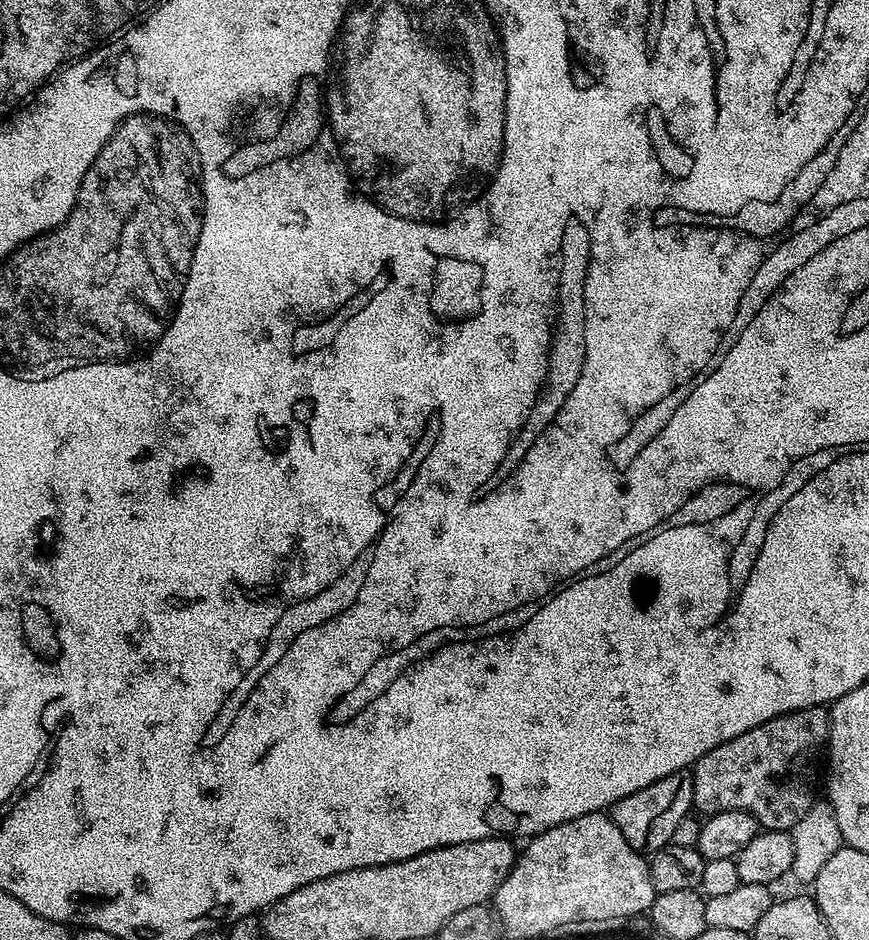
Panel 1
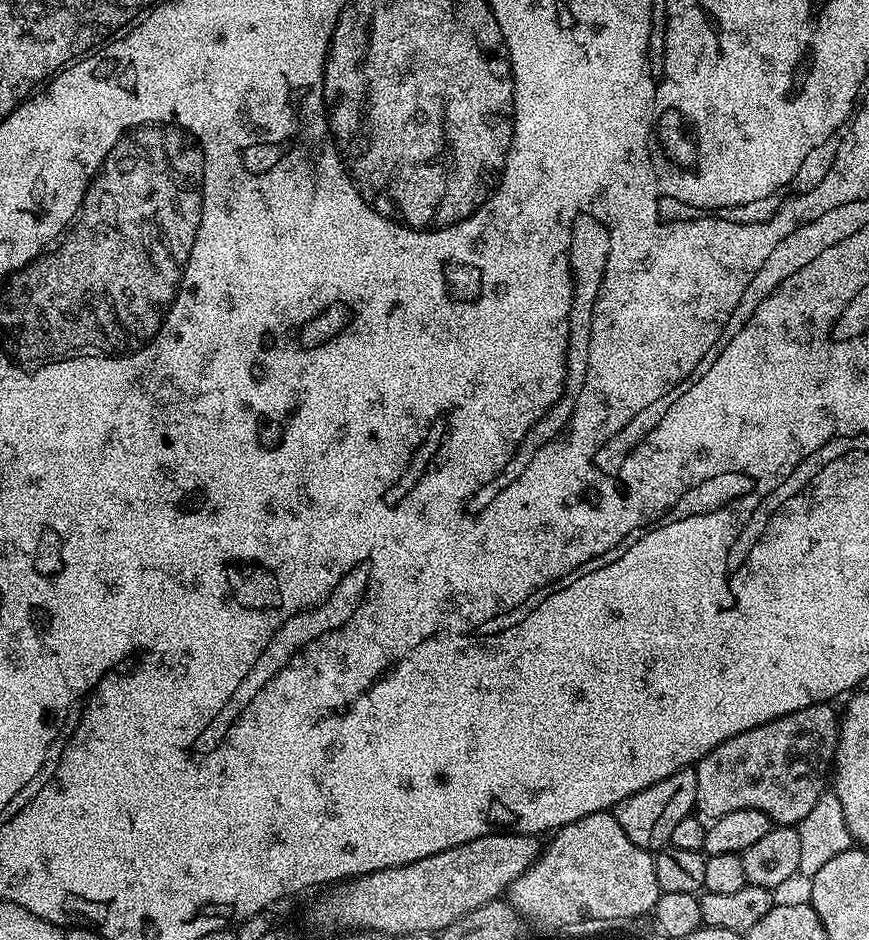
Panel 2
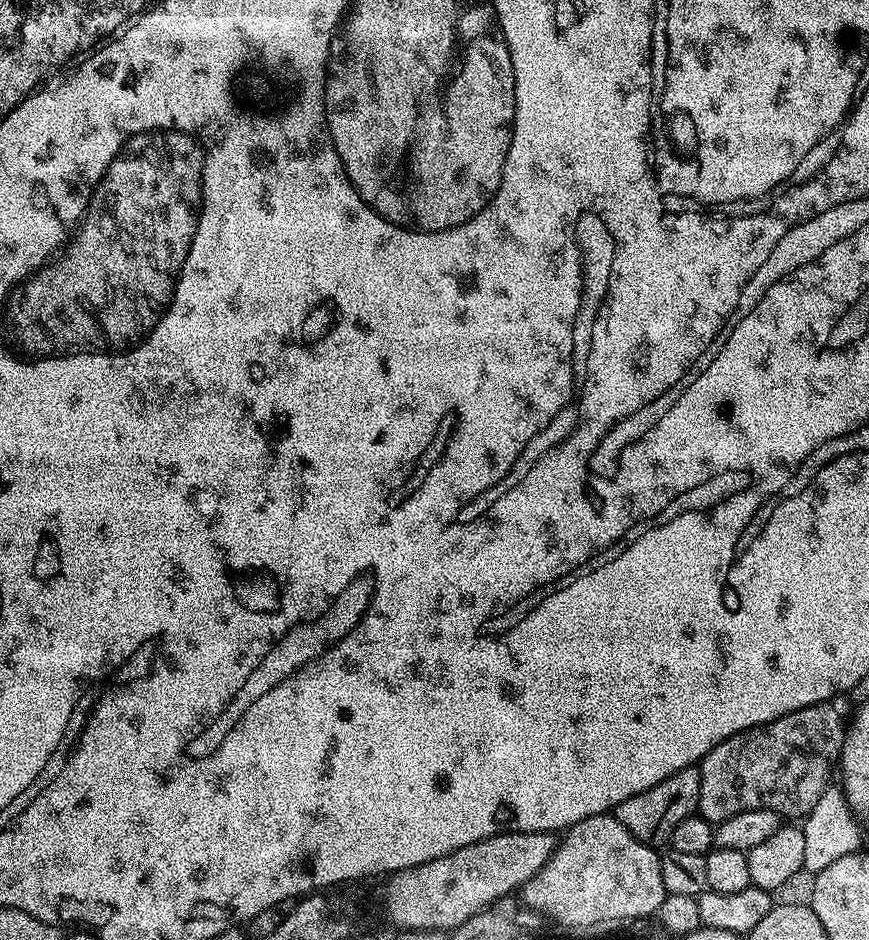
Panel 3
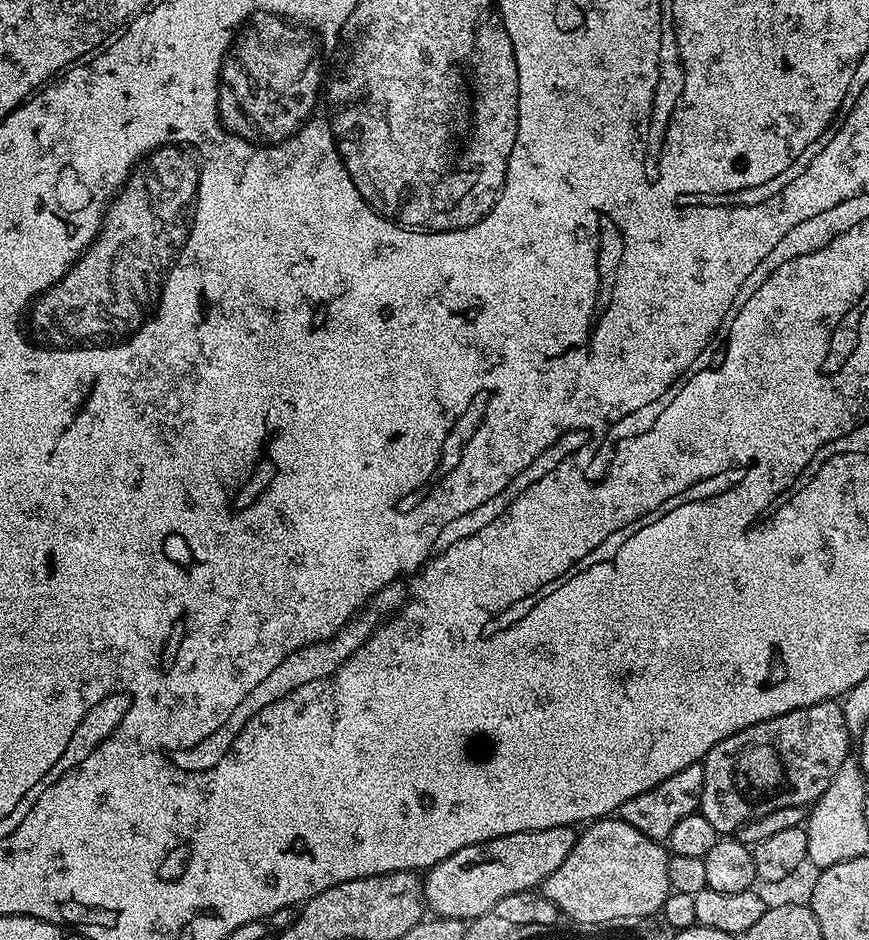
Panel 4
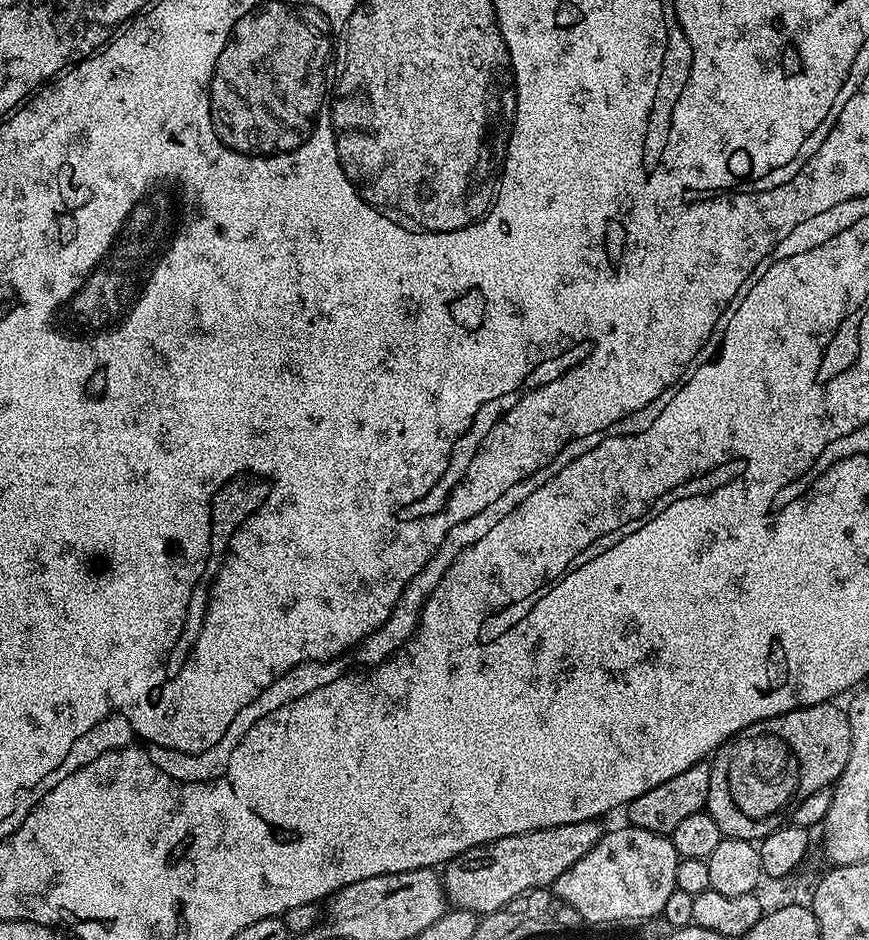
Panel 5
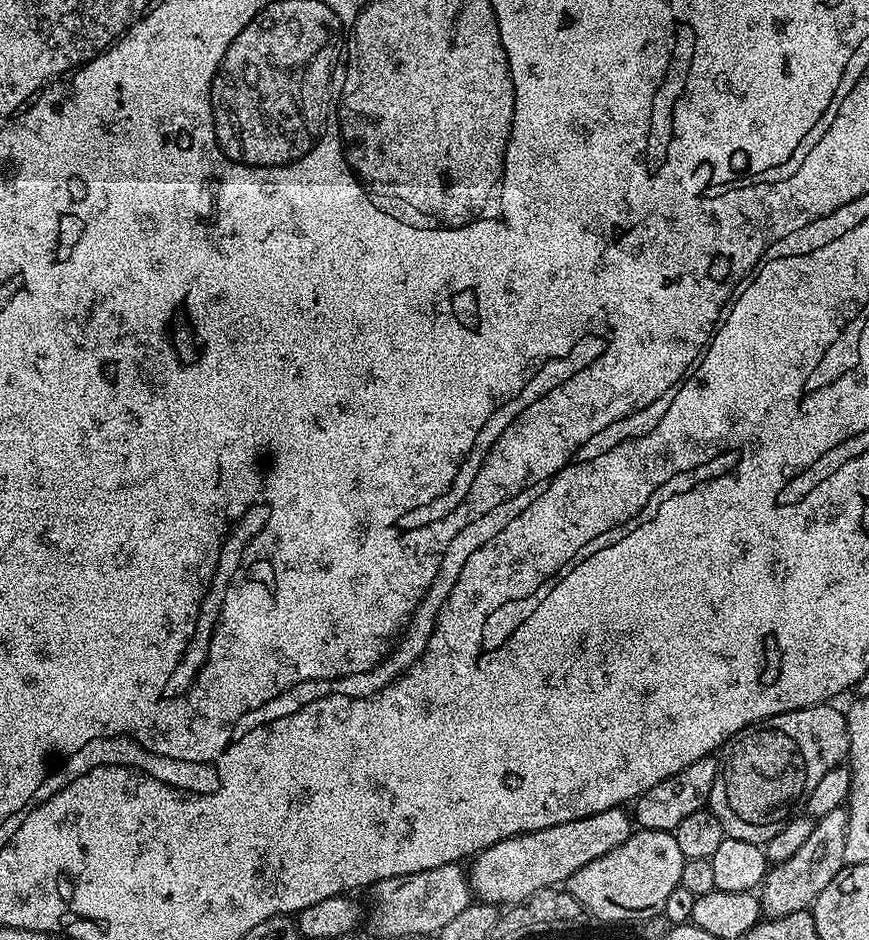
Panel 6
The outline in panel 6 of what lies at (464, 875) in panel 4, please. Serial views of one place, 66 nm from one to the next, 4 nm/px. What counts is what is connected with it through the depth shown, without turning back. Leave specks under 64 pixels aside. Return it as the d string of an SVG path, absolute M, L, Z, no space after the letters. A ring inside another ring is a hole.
M623 807L602 810L574 822L562 822L546 830L494 842L494 846L471 857L469 864L472 865L467 865L468 886L472 889L473 897L486 904L511 906L538 894L538 890L563 885L575 872L582 870L586 862L602 858L602 854L614 846L622 846L622 842L632 835L634 820L624 811Z

